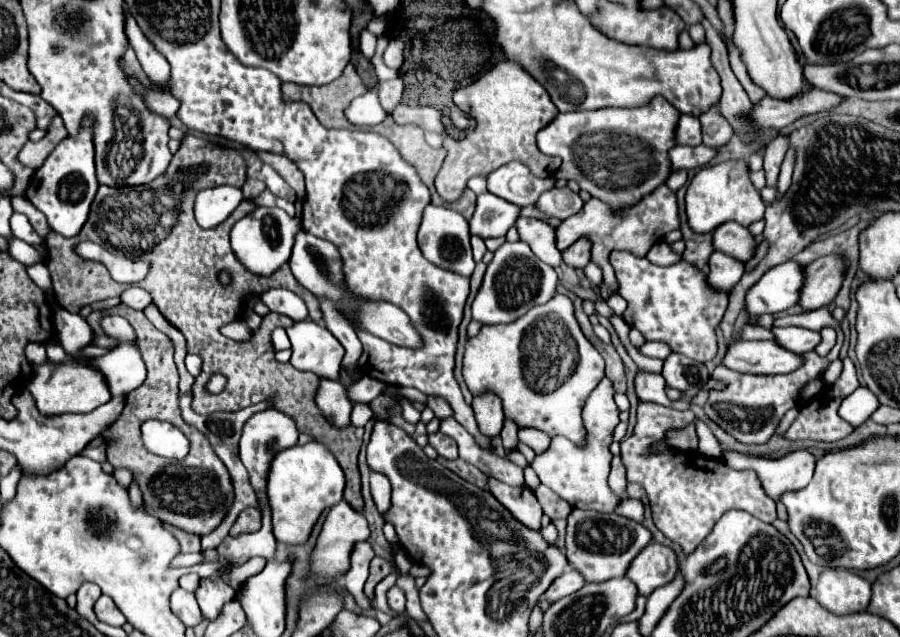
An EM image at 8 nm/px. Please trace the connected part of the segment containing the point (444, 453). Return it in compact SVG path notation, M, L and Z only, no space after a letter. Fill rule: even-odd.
M434 432L434 434L430 434L428 438L430 438L430 446L432 446L442 458L448 458L448 460L458 458L458 444L456 444L450 436L446 436L446 434L442 434L442 432Z

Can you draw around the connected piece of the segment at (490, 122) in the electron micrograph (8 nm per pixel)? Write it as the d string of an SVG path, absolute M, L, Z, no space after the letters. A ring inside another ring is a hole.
M498 62L494 68L490 68L482 78L476 82L458 88L454 92L454 104L476 120L476 128L466 134L462 140L454 140L444 132L444 126L440 122L440 114L436 108L430 106L396 106L392 112L394 122L400 126L414 124L422 126L424 132L438 132L444 136L444 168L435 178L435 187L444 202L454 202L462 196L466 190L466 182L472 176L490 176L494 170L504 166L506 162L518 160L524 162L538 178L550 178L560 168L560 158L552 158L542 154L536 148L536 132L544 128L556 114L556 106L550 102L548 92L522 70L516 62Z

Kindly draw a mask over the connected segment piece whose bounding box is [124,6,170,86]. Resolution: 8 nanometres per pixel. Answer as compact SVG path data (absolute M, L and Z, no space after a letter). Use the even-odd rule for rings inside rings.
M124 6L124 14L126 14L126 36L130 46L134 48L142 70L146 72L146 76L150 78L150 82L164 86L170 80L170 64L166 62L166 58L162 58L162 54L158 54L158 50L154 50L152 42L142 34L140 26L134 22L134 16L128 14L126 6Z

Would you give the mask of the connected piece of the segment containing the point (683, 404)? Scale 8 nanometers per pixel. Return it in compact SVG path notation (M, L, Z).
M644 370L638 372L638 376L636 376L636 394L638 394L640 402L656 402L656 404L662 404L662 406L672 407L677 410L690 408L691 402L686 399L669 400L664 388L666 388L666 382L664 382L664 378L660 374L650 374L650 372L644 372Z

